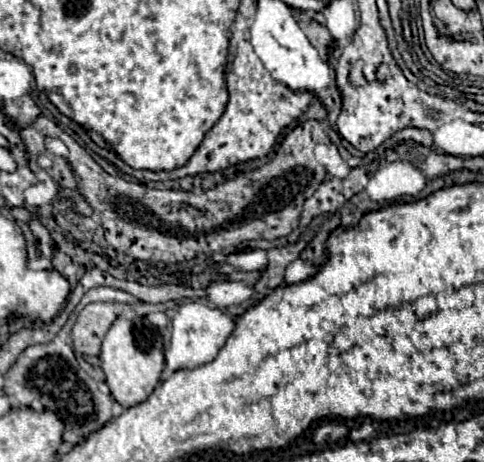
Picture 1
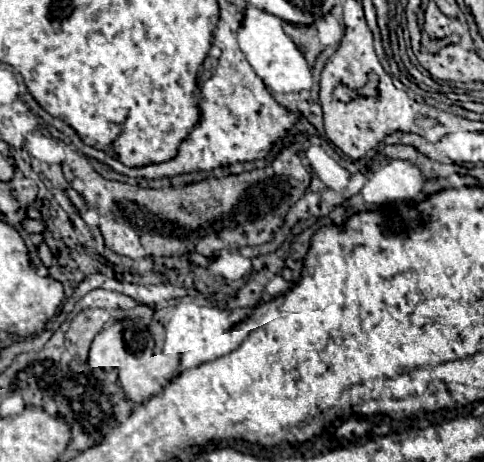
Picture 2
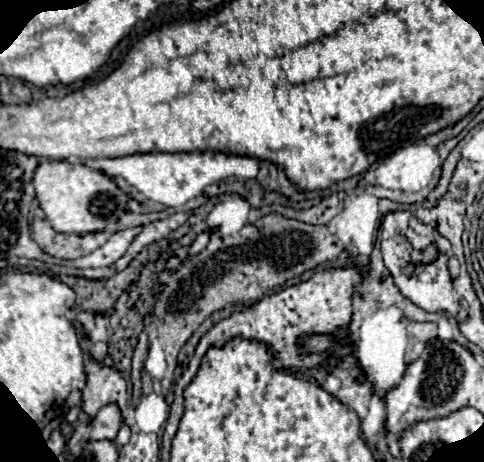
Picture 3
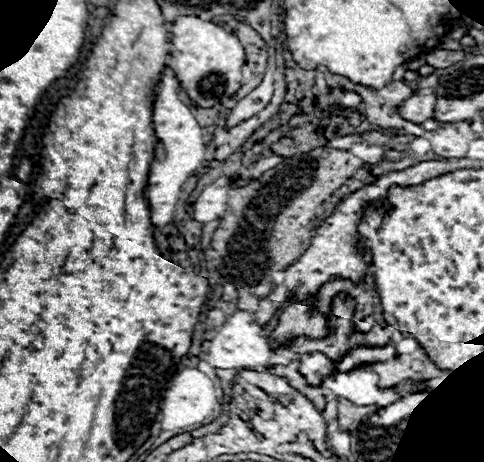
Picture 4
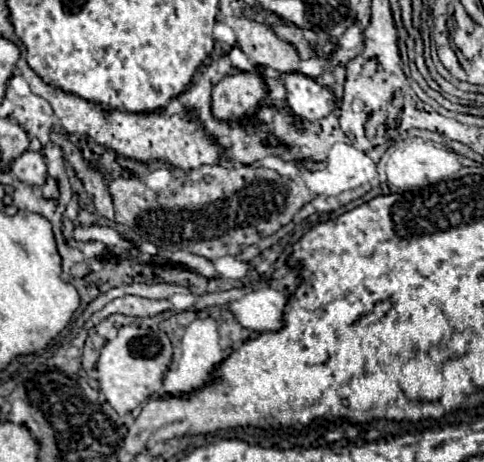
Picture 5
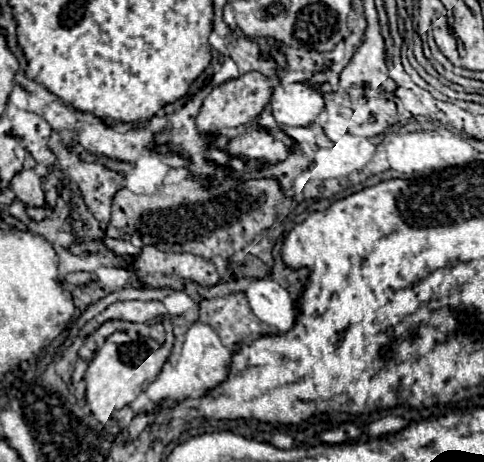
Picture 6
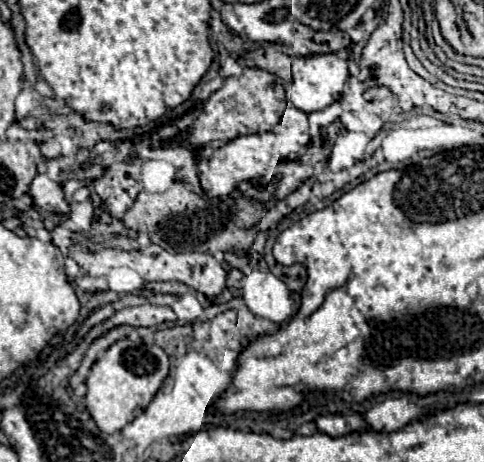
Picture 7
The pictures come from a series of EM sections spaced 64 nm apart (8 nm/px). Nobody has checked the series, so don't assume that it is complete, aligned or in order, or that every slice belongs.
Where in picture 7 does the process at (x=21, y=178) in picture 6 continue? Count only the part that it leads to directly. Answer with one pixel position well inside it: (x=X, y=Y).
(x=48, y=195)

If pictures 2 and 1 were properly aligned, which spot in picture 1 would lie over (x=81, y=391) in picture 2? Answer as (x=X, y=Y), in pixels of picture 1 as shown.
(x=66, y=394)

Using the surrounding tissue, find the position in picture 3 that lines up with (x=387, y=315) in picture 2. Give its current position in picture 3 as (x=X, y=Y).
(x=297, y=82)

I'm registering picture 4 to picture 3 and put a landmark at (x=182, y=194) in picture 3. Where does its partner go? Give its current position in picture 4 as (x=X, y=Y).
(x=193, y=154)

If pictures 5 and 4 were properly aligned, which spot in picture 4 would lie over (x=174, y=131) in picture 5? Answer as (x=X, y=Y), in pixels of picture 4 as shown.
(x=354, y=242)

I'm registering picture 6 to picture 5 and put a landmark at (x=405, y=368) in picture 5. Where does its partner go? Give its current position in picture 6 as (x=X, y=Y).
(x=409, y=359)

